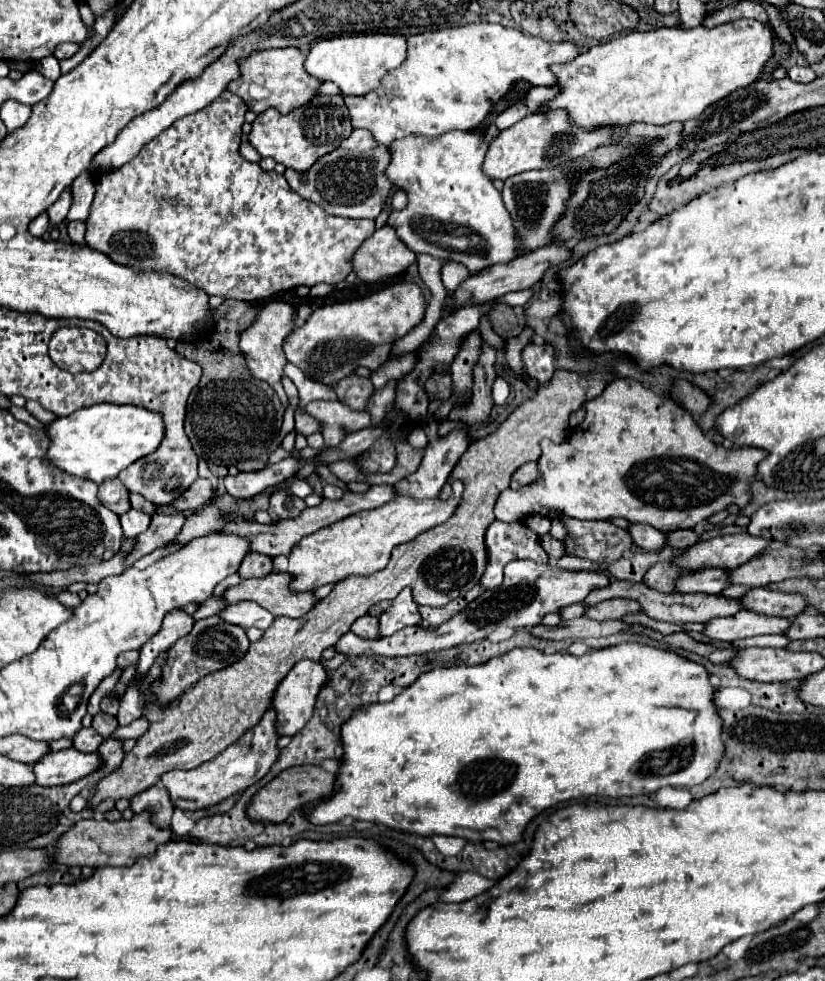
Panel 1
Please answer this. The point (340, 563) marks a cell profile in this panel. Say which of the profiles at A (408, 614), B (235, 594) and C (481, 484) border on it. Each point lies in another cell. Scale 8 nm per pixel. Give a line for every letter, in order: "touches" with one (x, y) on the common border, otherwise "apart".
A: apart
B: touches (292, 581)
C: touches (419, 534)

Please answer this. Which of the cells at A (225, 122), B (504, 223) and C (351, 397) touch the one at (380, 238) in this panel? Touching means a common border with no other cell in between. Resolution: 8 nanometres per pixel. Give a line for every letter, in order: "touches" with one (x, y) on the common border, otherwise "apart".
A: touches (359, 248)
B: touches (400, 238)
C: apart

